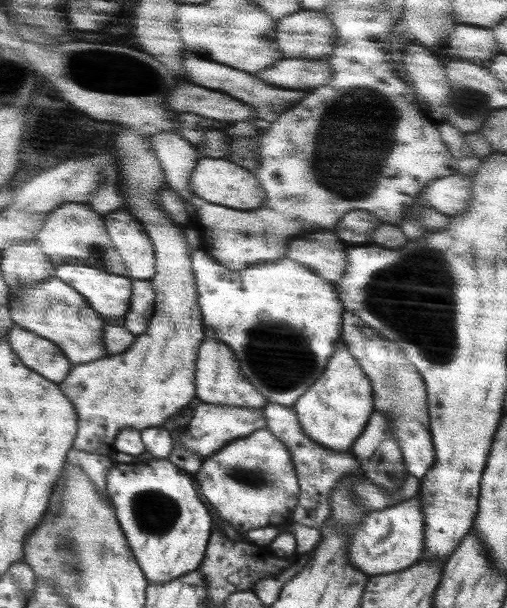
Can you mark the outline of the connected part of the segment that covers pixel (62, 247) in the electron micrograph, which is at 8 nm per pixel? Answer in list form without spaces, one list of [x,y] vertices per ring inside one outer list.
[[[70,203],[70,205],[60,206],[51,213],[36,239],[42,242],[44,252],[52,258],[57,267],[70,262],[81,262],[100,267],[102,270],[109,270],[110,273],[130,275],[125,257],[116,247],[112,235],[109,234],[105,217],[102,217],[100,212],[94,210],[89,204]]]

